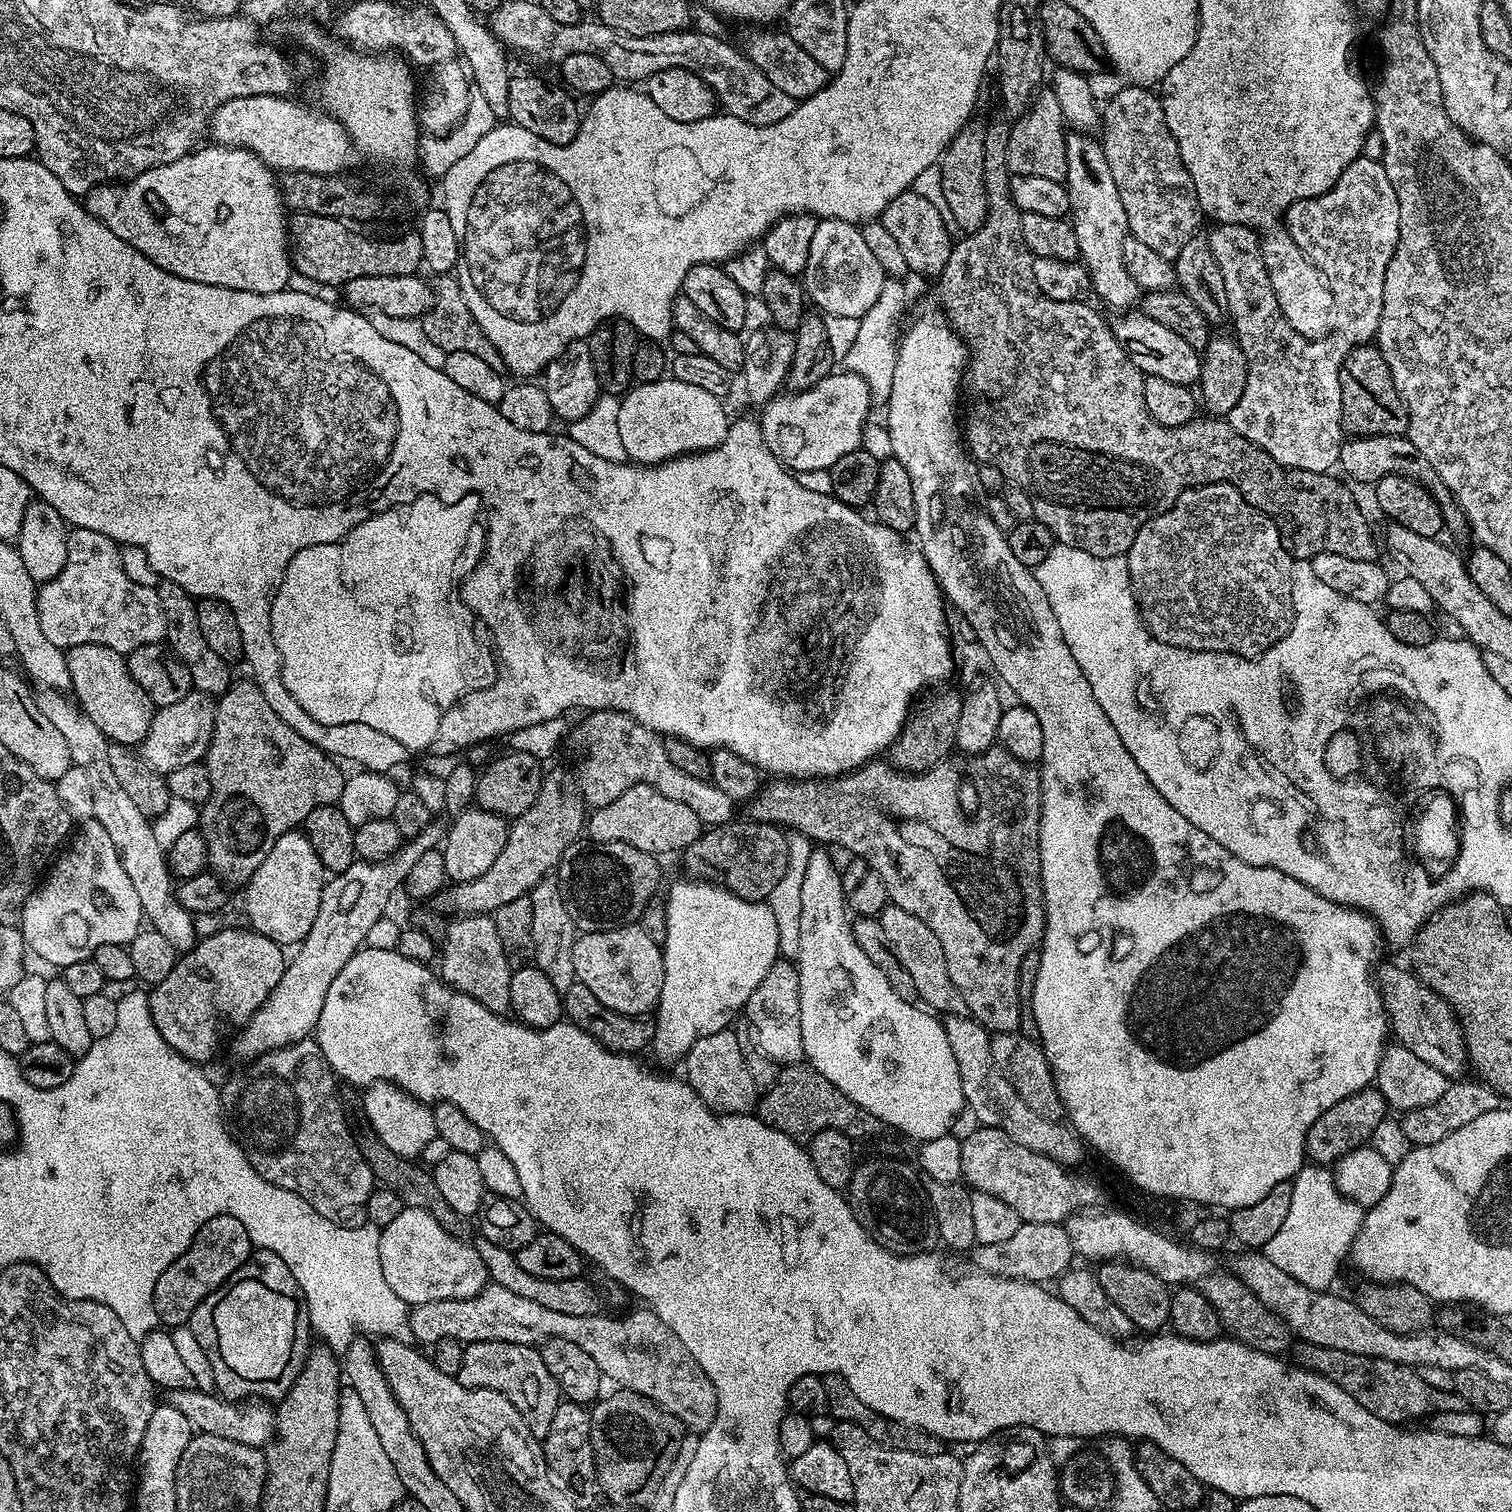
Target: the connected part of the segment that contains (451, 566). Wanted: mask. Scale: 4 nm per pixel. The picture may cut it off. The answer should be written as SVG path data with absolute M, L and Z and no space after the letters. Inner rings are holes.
M436 494L413 495L408 503L398 504L395 508L384 508L377 511L376 515L371 516L366 522L347 529L344 536L354 538L352 540L354 546L341 546L338 542L306 546L306 550L298 550L298 554L294 554L294 558L290 558L290 562L286 566L286 574L282 574L282 582L274 594L274 602L270 610L270 630L274 638L274 646L278 646L280 665L282 666L282 682L286 682L286 690L290 690L290 694L294 694L294 702L298 702L298 706L302 706L302 710L306 710L306 714L310 714L310 718L314 718L326 726L362 722L382 734L390 734L390 738L398 738L398 742L402 742L402 746L407 748L409 753L416 754L420 751L423 753L435 745L436 737L440 735L440 723L444 716L444 710L451 708L453 704L466 695L474 694L483 688L489 688L496 680L498 661L493 649L487 643L484 645L476 637L477 621L474 619L473 609L467 608L464 604L462 595L462 585L467 577L473 575L476 565L479 564L480 558L484 554L484 537L486 535L480 497L475 494L463 495L458 497L453 504L439 500L441 497ZM372 540L390 540L390 542L384 542L384 544L392 544L392 546L388 546L390 550L384 550L384 552L392 552L392 554L384 554L384 556L388 556L388 560L386 558L382 560L382 556L380 556L380 558L376 558L376 564L374 564L370 558L358 558L358 556L366 556L366 550L370 550ZM354 578L360 582L364 580L364 584L356 582L356 586L358 588L362 586L364 594L366 592L370 594L368 598L362 598L362 604L368 604L368 606L360 608L360 598L358 598L356 602L340 602L340 606L344 604L344 606L358 606L358 608L332 608L334 602L328 604L324 598L326 584L332 584L332 592L334 592L336 580L340 580L340 582L344 580L344 582L348 582L348 588L350 586L354 588Z

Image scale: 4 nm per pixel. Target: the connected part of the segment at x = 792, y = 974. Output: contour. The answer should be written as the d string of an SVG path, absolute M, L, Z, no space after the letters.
M780 958L774 966L770 966L766 978L758 982L758 990L750 994L742 1012L745 1017L748 1015L748 1020L756 1031L757 1046L776 1063L776 1066L799 1064L804 1060L798 970L791 959Z

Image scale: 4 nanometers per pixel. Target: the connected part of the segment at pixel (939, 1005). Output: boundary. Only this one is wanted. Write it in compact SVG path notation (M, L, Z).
M893 904L885 907L878 919L882 930L886 933L886 940L890 942L894 950L895 957L913 979L917 997L921 1001L924 1000L925 1002L922 1002L935 1011L948 1009L946 1011L949 1015L963 1015L966 1009L963 1004L959 1003L957 990L950 982L945 955L934 932L913 912L902 910L901 907Z

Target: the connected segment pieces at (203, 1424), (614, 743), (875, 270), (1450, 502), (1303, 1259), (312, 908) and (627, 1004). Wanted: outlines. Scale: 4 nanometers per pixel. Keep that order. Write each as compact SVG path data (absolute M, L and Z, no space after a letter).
M195 1386L173 1387L169 1392L172 1393L166 1396L167 1403L182 1410L182 1414L186 1414L186 1418L197 1433L209 1432L218 1438L226 1438L230 1442L238 1442L258 1449L263 1449L275 1433L276 1414L273 1405L259 1398L252 1398L239 1404L226 1400L219 1394L201 1392Z
M592 710L580 725L573 727L570 732L570 740L580 747L580 772L578 771L578 783L580 792L584 795L585 805L593 809L606 806L618 798L618 794L626 794L630 786L635 784L648 784L652 788L657 788L666 798L674 798L674 802L682 802L682 806L690 806L694 814L698 814L701 825L715 826L717 824L731 824L734 819L734 802L718 786L712 784L711 779L699 780L692 778L685 771L674 766L666 754L666 746L659 732L653 728L642 726L633 716L627 716L625 712L614 712L611 710Z
M820 220L810 242L810 254L802 273L802 287L807 299L817 304L821 313L859 318L878 302L886 273L878 266L878 258L866 246L860 228L841 220Z
M1407 435L1403 436L1352 436L1345 439L1340 445L1339 471L1344 471L1343 475L1349 481L1357 480L1360 484L1374 486L1382 478L1387 476L1405 476L1411 480L1416 480L1426 491L1433 496L1442 510L1444 527L1456 536L1468 536L1470 529L1468 519L1464 516L1464 511L1460 508L1460 503L1452 496L1452 491L1444 485L1442 478L1430 466L1426 454L1414 442L1410 442Z
M1305 1166L1291 1181L1290 1210L1282 1227L1270 1242L1263 1246L1263 1253L1274 1266L1286 1270L1290 1278L1302 1282L1310 1290L1327 1292L1336 1280L1340 1262L1351 1251L1354 1238L1364 1221L1365 1209L1355 1204L1340 1191L1335 1175L1324 1166Z
M301 829L280 835L244 888L244 906L252 930L284 948L289 947L288 944L299 945L318 916L318 905L327 880L321 859Z
M639 923L623 926L608 926L605 932L588 932L577 935L574 942L574 970L579 983L594 993L594 998L610 1010L627 1016L642 1016L651 1013L660 1003L664 986L663 947Z

